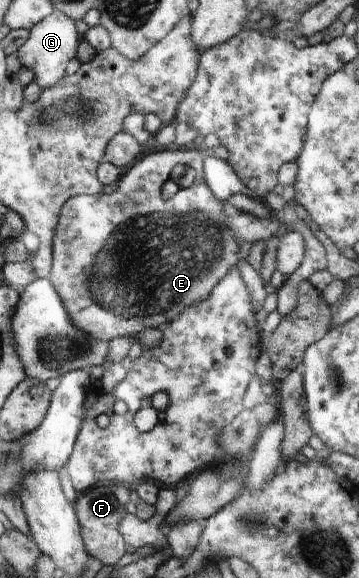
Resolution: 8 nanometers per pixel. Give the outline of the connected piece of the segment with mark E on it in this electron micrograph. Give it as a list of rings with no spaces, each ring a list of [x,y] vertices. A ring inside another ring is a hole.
[[[199,147],[155,151],[155,155],[145,155],[133,163],[111,195],[77,194],[63,204],[52,241],[49,279],[66,303],[75,325],[93,339],[109,341],[113,337],[137,335],[145,327],[159,327],[167,319],[175,317],[179,309],[207,297],[207,293],[211,293],[229,269],[238,265],[235,215],[227,203],[211,193],[203,179],[205,154]],[[178,164],[195,169],[195,180],[188,188],[179,187],[173,199],[163,199],[163,183],[171,177],[173,167]],[[225,217],[233,217],[231,231]]]

